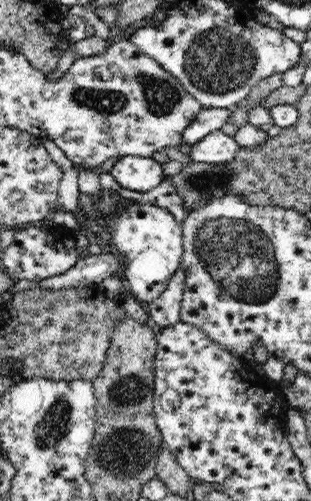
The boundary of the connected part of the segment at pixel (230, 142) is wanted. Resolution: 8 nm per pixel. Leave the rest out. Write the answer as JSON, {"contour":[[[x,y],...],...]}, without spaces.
{"contour":[[[217,129],[198,143],[192,144],[189,156],[194,162],[229,164],[237,156],[240,148],[234,136],[228,136],[224,131]]]}

